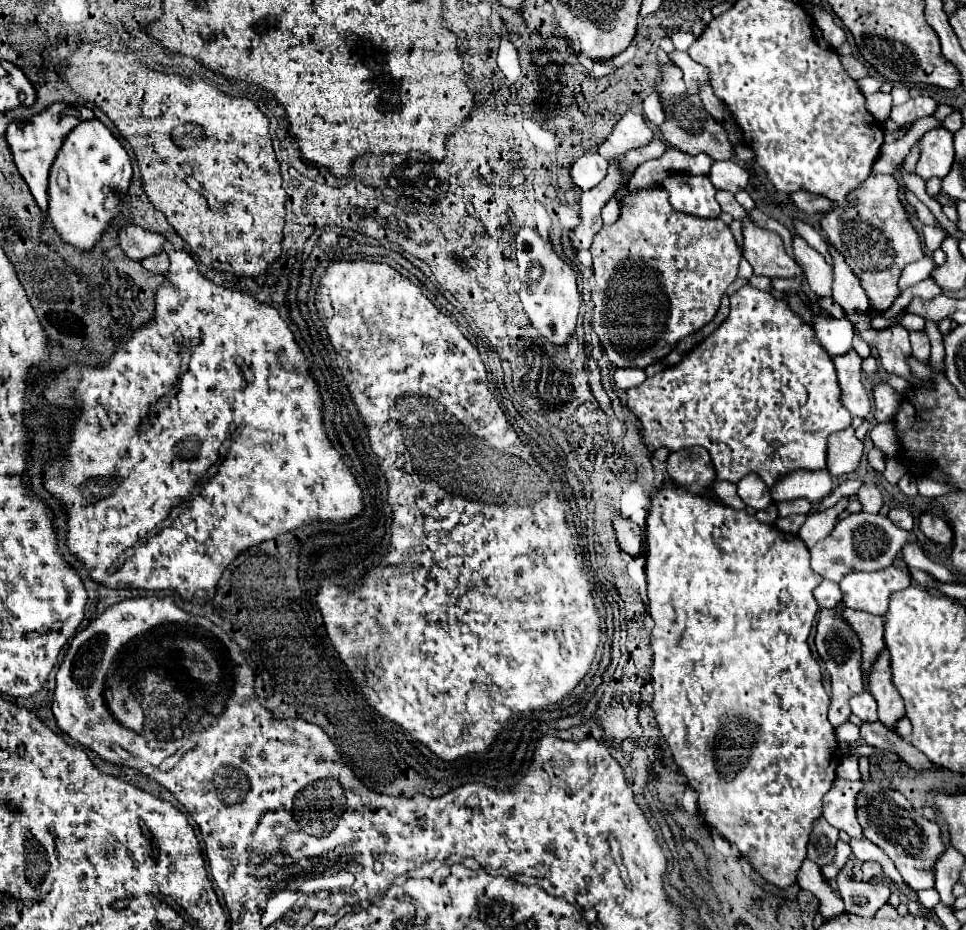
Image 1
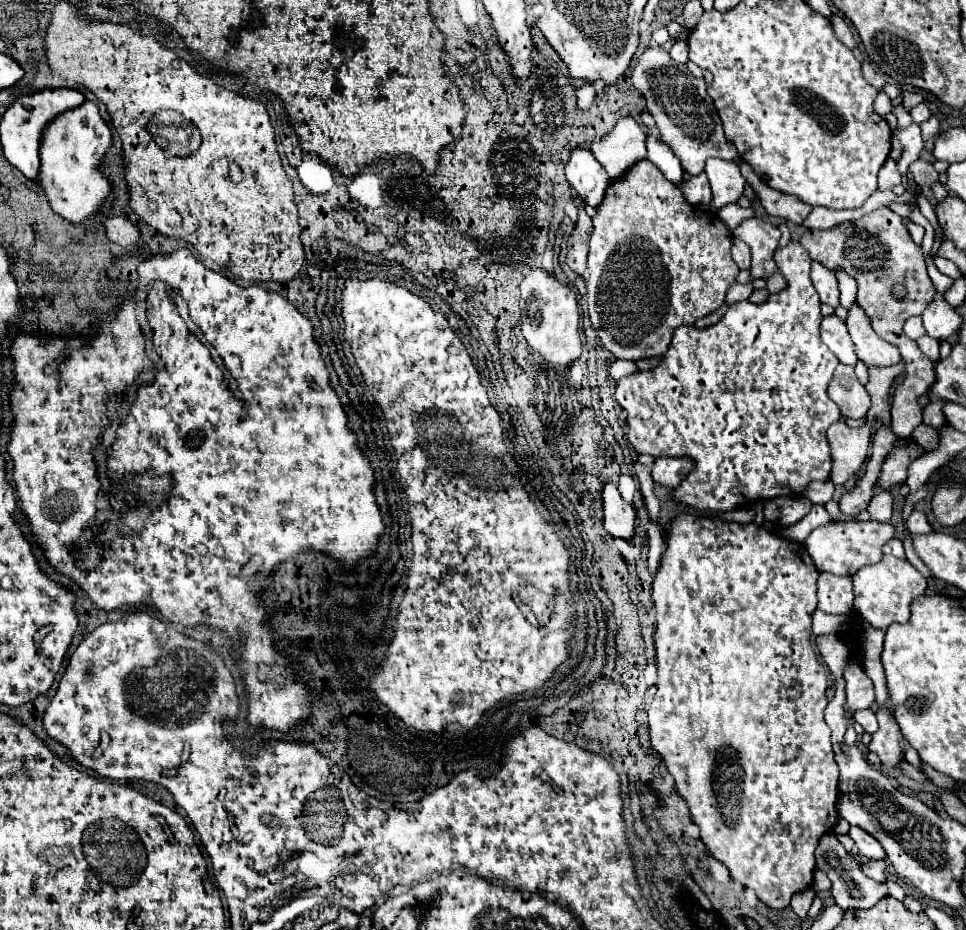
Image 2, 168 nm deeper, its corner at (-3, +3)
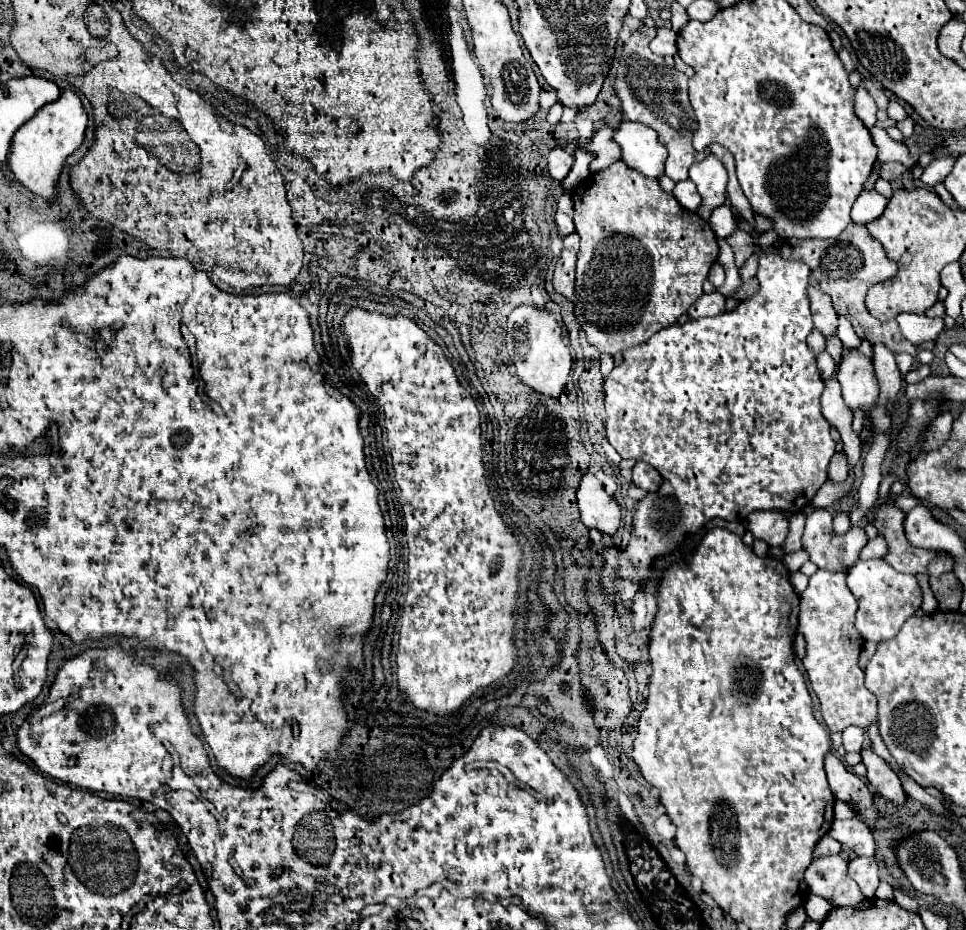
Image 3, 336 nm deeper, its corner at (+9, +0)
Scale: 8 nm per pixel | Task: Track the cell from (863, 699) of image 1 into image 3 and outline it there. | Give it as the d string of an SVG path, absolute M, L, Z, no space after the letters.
M848 727L846 731L842 731L842 747L848 753L860 753L862 751L862 743L864 743L864 731L858 731L858 727Z

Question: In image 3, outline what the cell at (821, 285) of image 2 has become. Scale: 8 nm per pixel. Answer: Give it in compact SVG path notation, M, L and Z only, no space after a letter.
M810 287L808 291L810 303L812 303L812 319L814 319L814 329L820 331L826 339L836 335L838 329L838 315L830 303L830 297L822 295L822 291Z

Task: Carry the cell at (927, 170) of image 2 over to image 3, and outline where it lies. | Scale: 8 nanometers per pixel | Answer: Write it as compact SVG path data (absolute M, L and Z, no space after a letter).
M882 163L882 171L880 177L886 181L892 181L896 177L900 177L906 171L906 167L902 163Z

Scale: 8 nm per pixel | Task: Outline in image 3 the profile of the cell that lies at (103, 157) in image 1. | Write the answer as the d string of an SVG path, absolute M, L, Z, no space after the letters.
M70 89L62 91L56 101L40 107L40 111L36 111L36 115L14 133L14 139L10 143L10 155L6 163L16 179L32 193L52 201L52 197L56 195L56 181L66 157L72 155L84 141L86 123L88 115L82 107L82 101Z

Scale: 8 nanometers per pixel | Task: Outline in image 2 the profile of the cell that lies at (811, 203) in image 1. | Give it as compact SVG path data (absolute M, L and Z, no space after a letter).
M746 160L740 162L740 170L742 170L742 176L748 180L748 184L752 184L752 188L756 190L756 194L758 194L764 210L766 210L770 216L788 218L788 220L792 220L792 222L796 222L796 224L802 224L802 222L806 220L806 216L808 216L810 210L812 210L810 204L802 202L802 200L796 198L796 196L782 194L782 192L766 186L766 184L762 184L760 178L758 178L758 174L754 172L754 168L752 168Z

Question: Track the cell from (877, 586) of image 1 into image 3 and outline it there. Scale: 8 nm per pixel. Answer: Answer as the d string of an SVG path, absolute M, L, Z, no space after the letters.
M884 559L858 561L854 567L850 567L848 587L856 595L860 605L856 613L856 629L864 639L874 643L892 639L900 631L904 621L922 607L922 587L916 577L894 571Z

